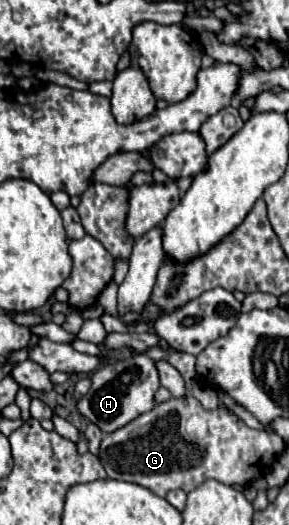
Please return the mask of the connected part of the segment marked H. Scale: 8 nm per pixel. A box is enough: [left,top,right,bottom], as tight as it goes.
[77,354,159,434]

